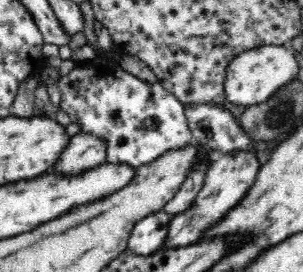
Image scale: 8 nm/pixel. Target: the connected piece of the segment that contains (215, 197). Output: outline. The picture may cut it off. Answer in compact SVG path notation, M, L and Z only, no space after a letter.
M229 151L227 154L215 155L192 206L171 218L162 249L184 248L199 243L215 223L219 223L233 207L241 203L256 180L260 167L256 154L252 151Z

